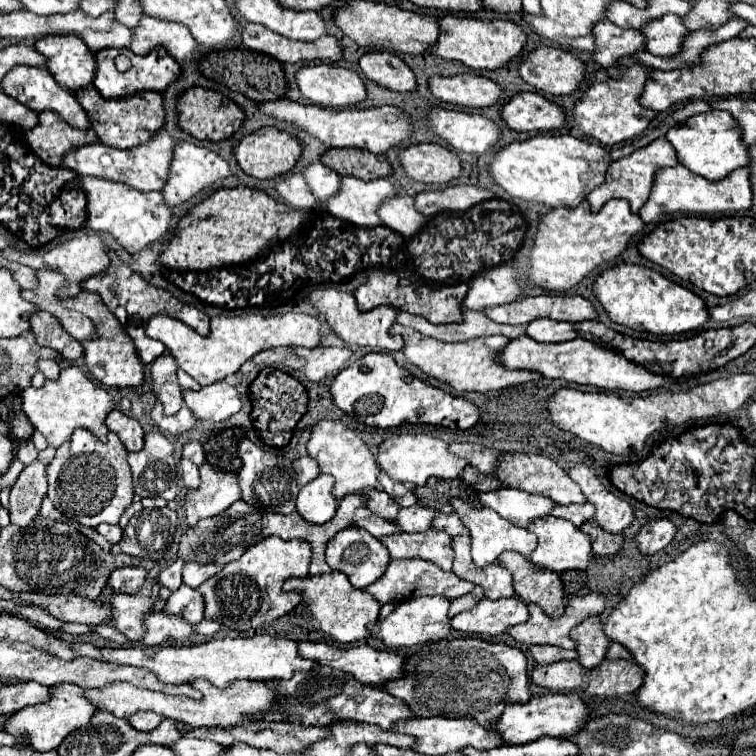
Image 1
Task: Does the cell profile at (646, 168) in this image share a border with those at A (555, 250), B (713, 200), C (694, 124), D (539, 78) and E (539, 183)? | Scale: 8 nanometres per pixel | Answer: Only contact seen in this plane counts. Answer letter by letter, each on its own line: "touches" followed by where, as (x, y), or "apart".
A: touches (609, 200)
B: touches (653, 182)
C: touches (673, 147)
D: apart
E: touches (602, 183)

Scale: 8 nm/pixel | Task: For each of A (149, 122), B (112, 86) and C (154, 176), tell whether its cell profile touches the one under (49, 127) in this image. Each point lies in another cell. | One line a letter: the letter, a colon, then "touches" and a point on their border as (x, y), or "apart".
A: touches (95, 133)
B: apart
C: touches (75, 148)

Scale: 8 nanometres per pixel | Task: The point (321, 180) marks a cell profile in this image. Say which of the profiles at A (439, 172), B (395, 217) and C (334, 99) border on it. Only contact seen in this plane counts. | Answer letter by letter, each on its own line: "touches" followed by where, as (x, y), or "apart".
A: apart
B: apart
C: apart

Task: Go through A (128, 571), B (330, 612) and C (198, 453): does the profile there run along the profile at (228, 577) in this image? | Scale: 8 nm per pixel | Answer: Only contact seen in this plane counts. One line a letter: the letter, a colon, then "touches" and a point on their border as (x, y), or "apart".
A: apart
B: touches (294, 591)
C: apart

